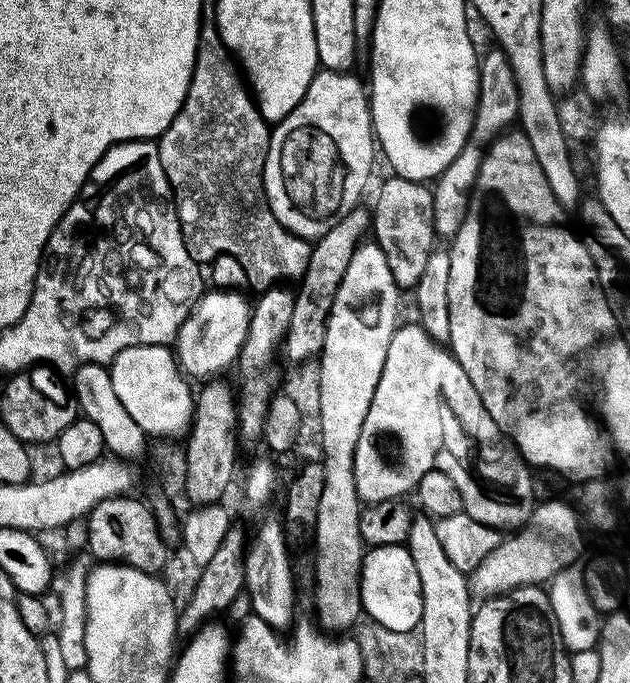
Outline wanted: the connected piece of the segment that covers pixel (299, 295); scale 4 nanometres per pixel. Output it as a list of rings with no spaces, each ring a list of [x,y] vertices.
[[[357,206],[347,218],[338,222],[338,226],[331,228],[328,233],[319,237],[311,245],[312,254],[308,269],[304,272],[302,281],[299,283],[294,302],[294,314],[290,318],[290,330],[282,345],[283,355],[285,352],[292,362],[319,357],[320,352],[324,349],[326,326],[328,325],[328,316],[334,306],[334,298],[338,294],[338,288],[346,274],[346,266],[350,266],[350,258],[354,254],[354,250],[365,239],[369,228],[369,209]]]

